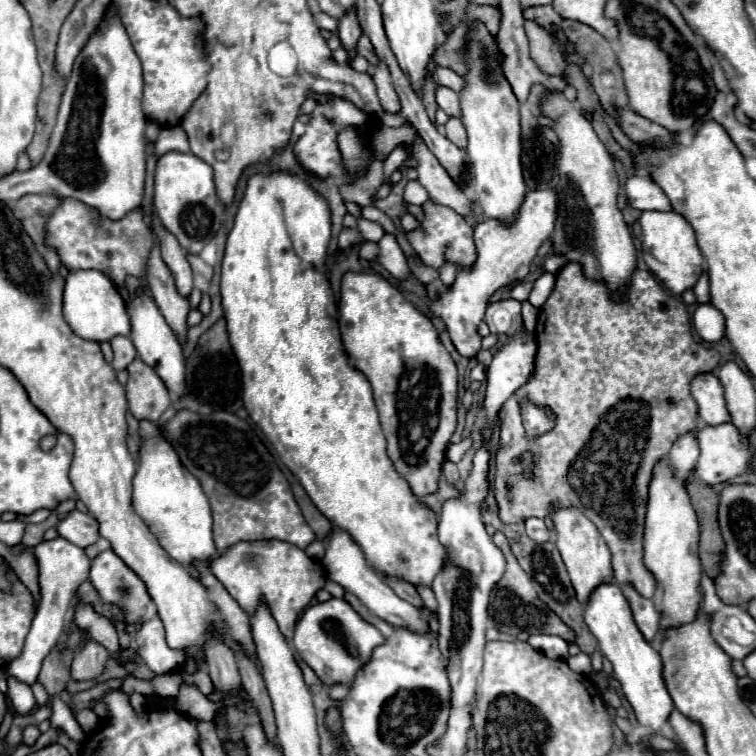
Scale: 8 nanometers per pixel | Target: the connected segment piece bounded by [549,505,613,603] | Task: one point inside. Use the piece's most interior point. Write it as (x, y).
(587, 557)

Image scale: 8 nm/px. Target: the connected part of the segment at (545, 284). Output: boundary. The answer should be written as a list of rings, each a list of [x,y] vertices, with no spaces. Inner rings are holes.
[[[543,273],[535,283],[533,283],[533,289],[531,289],[531,295],[529,295],[529,303],[533,307],[541,307],[549,293],[553,291],[553,285],[555,285],[555,275],[553,273]]]

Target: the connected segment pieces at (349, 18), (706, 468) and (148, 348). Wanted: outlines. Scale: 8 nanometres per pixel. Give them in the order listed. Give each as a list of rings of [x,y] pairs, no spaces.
[[[347,13],[341,21],[339,21],[339,39],[341,39],[341,47],[353,57],[357,55],[357,41],[361,37],[361,27],[357,23],[355,13]]]
[[[723,423],[719,427],[703,427],[697,435],[699,447],[701,447],[701,457],[697,461],[695,473],[697,477],[707,483],[707,485],[717,485],[733,479],[735,475],[749,473],[753,469],[753,453],[751,453],[751,443],[747,437],[743,437],[733,423]]]
[[[149,295],[133,297],[127,303],[127,311],[131,317],[131,337],[137,347],[139,357],[157,371],[157,375],[163,379],[163,383],[167,385],[169,391],[183,395],[185,393],[185,359],[181,353],[181,345],[179,345],[175,333],[171,331],[171,327],[167,325],[167,321],[163,319],[163,315],[159,313],[155,301]]]

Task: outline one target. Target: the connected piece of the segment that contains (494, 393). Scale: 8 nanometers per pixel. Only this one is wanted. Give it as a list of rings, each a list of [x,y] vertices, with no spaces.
[[[521,329],[513,335],[513,339],[507,345],[503,345],[503,349],[499,349],[495,353],[491,365],[487,367],[487,395],[485,395],[485,403],[483,403],[489,419],[493,419],[499,413],[499,409],[503,407],[503,403],[515,393],[515,389],[519,389],[531,377],[535,351],[537,351],[535,335],[527,335],[525,329]]]

